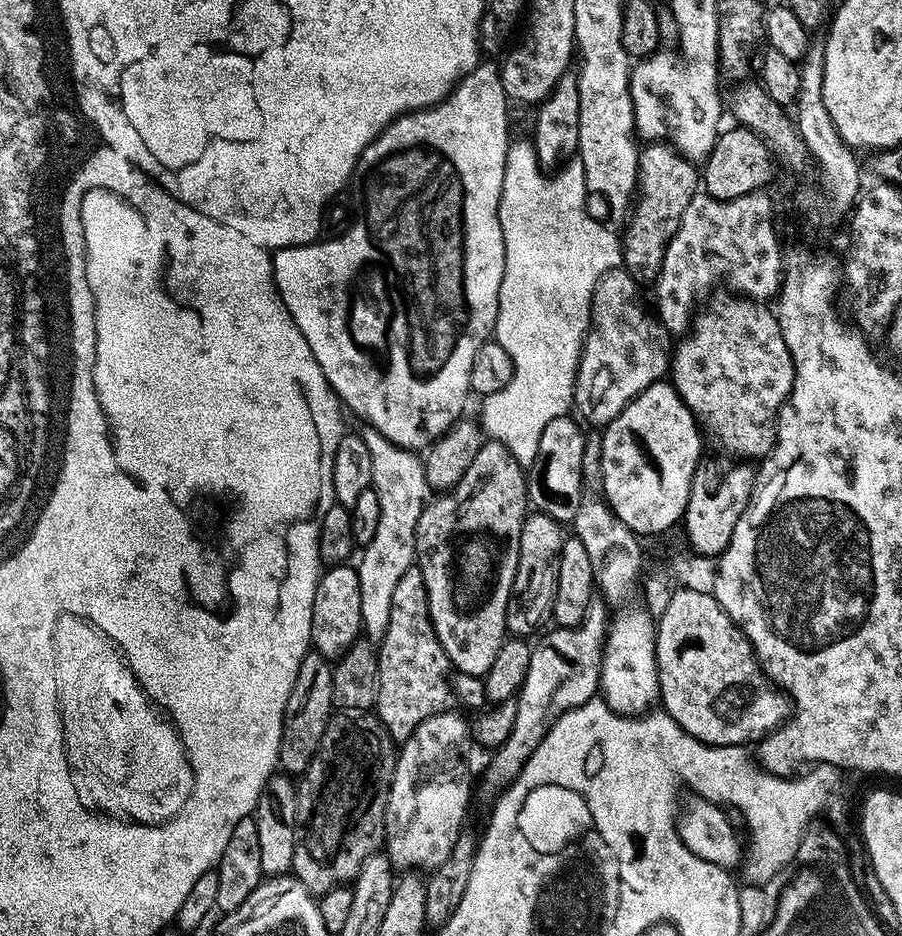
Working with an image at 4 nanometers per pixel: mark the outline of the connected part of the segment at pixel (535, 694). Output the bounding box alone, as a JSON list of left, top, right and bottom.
[480,602,609,799]

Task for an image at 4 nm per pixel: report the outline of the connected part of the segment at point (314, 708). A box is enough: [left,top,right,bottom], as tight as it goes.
[279,651,333,778]

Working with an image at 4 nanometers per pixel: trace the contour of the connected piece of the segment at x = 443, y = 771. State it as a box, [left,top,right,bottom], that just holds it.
[384,710,472,871]

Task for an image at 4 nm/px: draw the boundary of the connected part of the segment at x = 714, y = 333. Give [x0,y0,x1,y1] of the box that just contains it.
[670,294,794,462]

